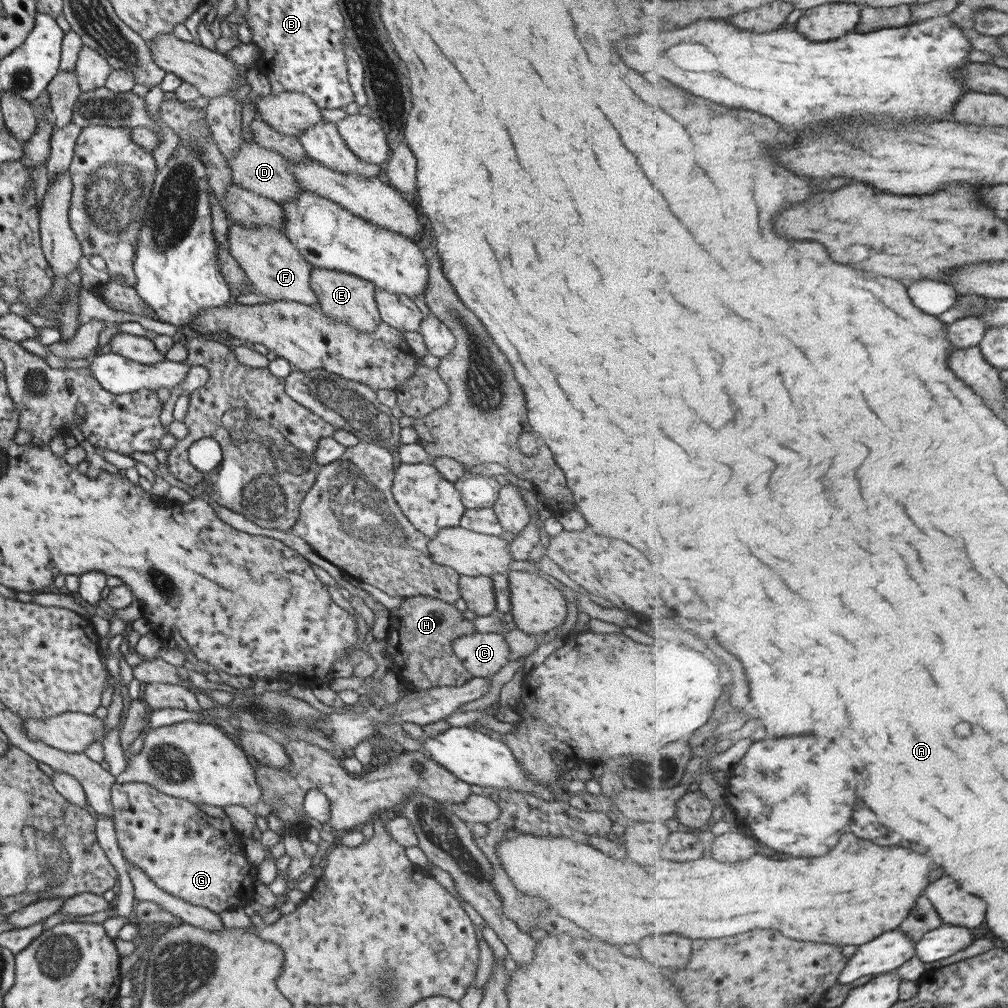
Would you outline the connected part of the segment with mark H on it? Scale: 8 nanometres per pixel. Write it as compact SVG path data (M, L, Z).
M409 596L400 598L403 602L398 608L389 610L388 629L385 636L386 654L392 660L392 673L404 684L405 688L413 691L427 690L436 686L461 686L472 679L472 674L465 670L461 661L455 656L452 649L452 640L460 636L467 636L475 632L475 627L471 621L463 617L461 611L455 609L452 604L447 604L443 600L429 596Z

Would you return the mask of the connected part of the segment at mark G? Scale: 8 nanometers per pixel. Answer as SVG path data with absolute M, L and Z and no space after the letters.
M137 781L123 784L114 782L110 788L110 804L115 838L123 859L129 866L143 870L143 874L163 892L189 904L204 906L214 913L243 905L245 899L241 898L241 893L245 886L253 885L254 868L246 860L243 839L231 828L227 817L211 818L194 804L165 796L151 785Z

